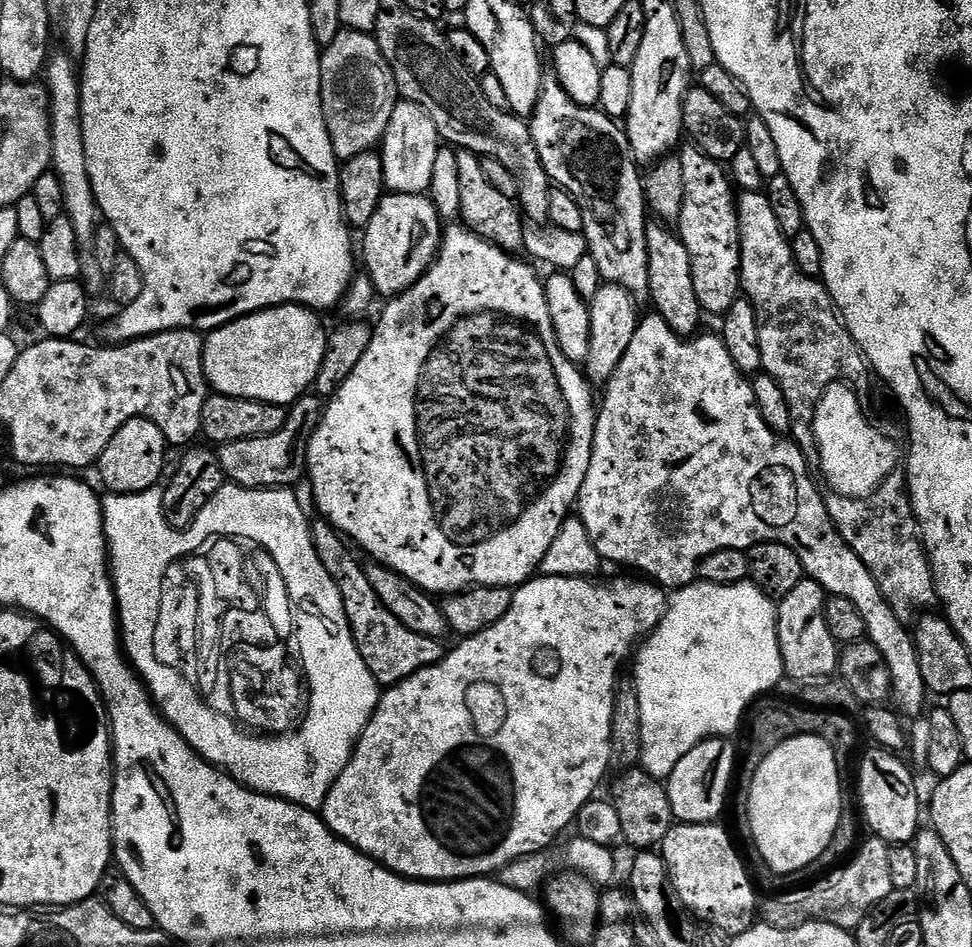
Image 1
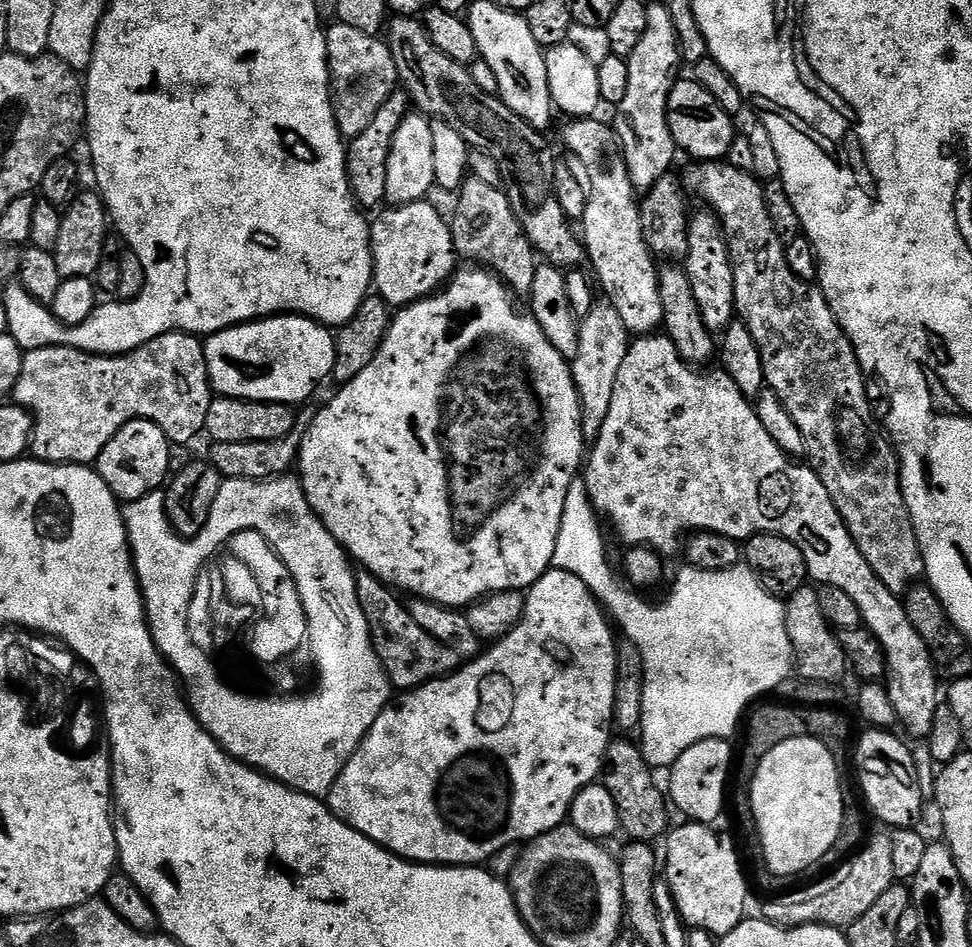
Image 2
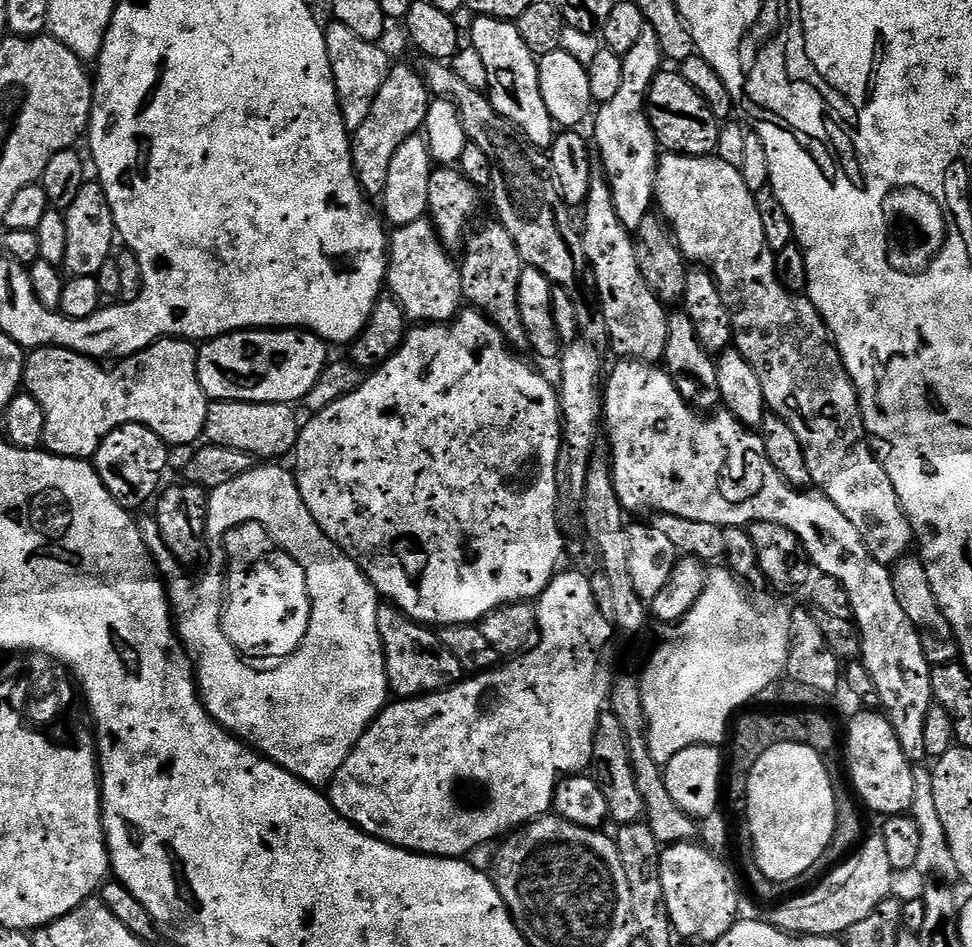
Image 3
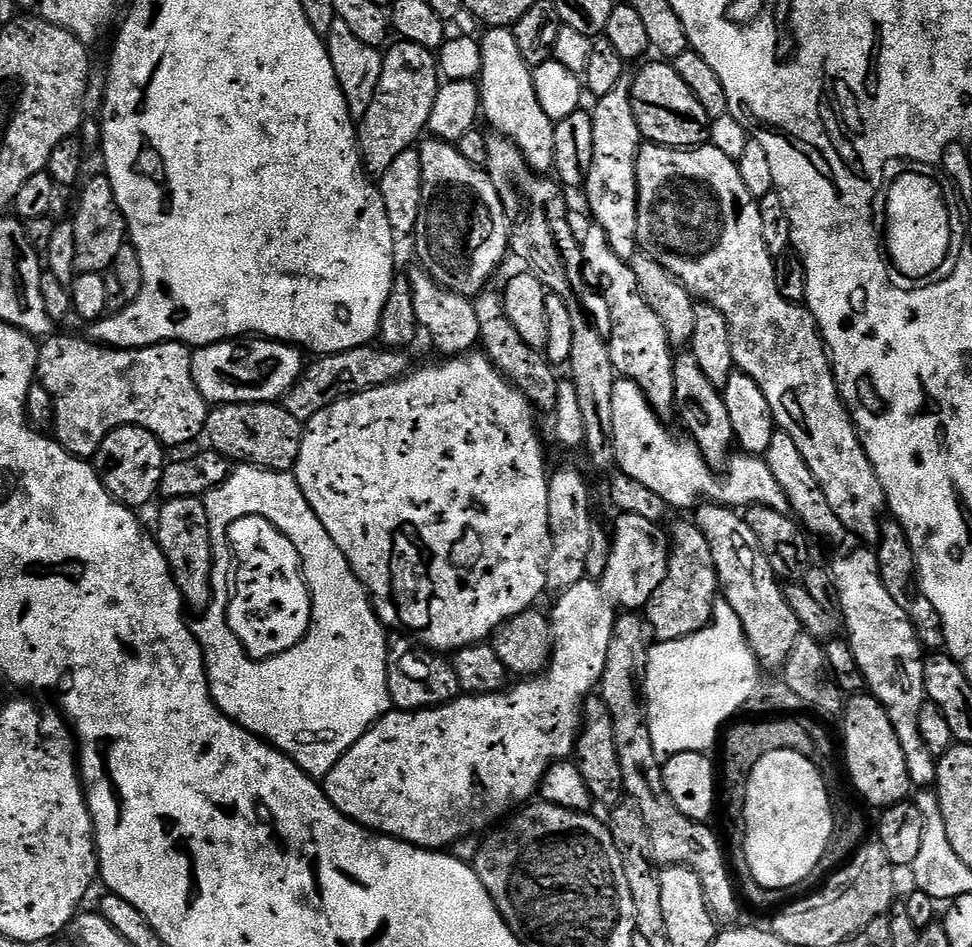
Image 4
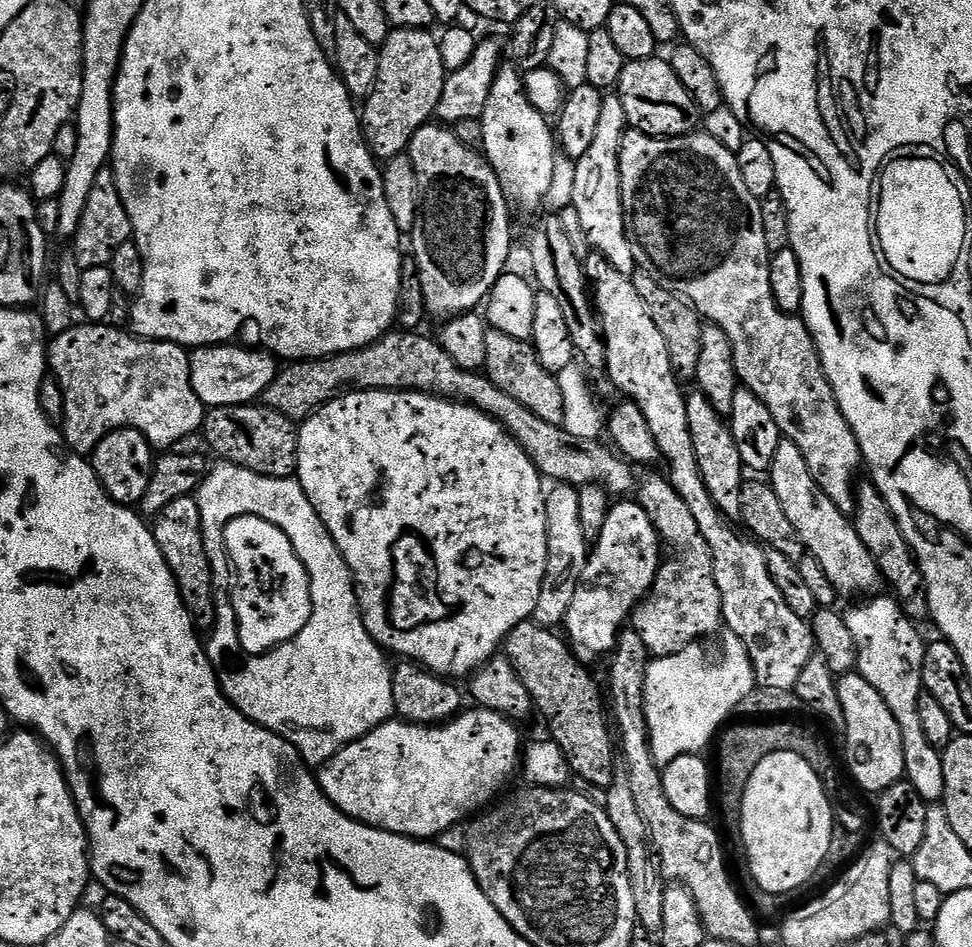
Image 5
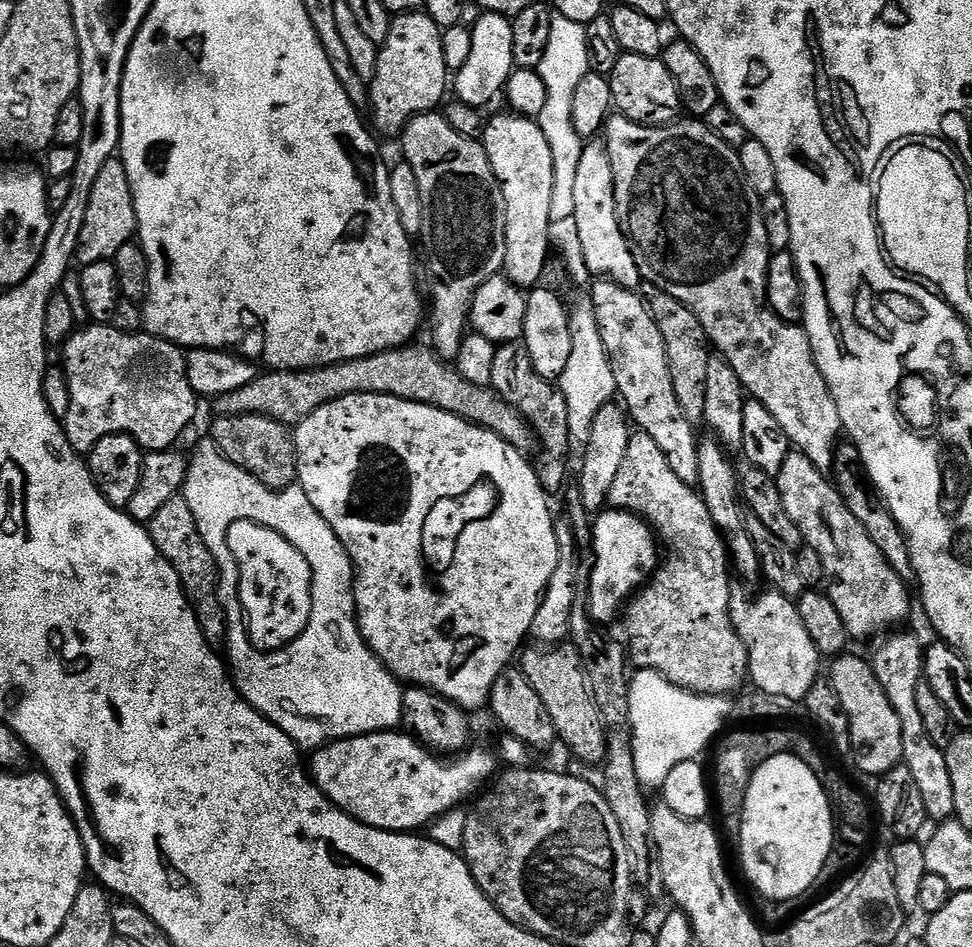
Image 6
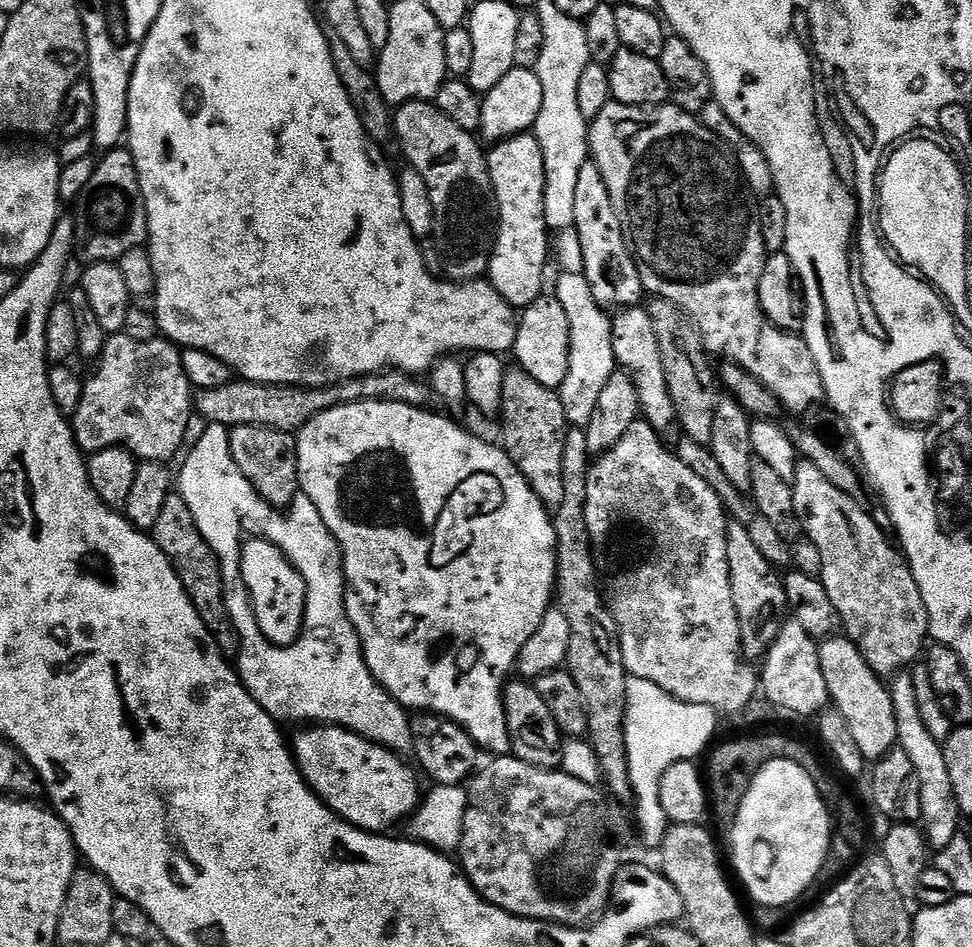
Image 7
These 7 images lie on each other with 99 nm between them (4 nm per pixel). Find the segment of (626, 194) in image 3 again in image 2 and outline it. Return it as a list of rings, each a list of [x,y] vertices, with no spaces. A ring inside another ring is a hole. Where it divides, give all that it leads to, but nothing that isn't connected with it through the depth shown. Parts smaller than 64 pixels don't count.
[[[658,2],[648,4],[646,30],[638,46],[626,57],[629,81],[626,96],[615,109],[614,131],[620,142],[620,153],[624,156],[626,170],[633,189],[647,190],[658,182],[658,178],[673,171],[672,163],[678,157],[678,149],[668,126],[668,94],[678,79],[676,71],[682,68],[680,39],[676,37],[670,14]]]

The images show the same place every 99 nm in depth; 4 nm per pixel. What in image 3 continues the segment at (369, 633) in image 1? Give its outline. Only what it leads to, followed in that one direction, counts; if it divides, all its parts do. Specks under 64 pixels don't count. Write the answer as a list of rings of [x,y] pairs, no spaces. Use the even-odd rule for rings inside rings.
[[[380,606],[378,634],[384,643],[384,662],[393,697],[429,696],[432,692],[452,688],[465,679],[466,670],[461,666],[460,659],[446,650],[439,635],[431,627],[418,624],[404,615],[399,608]]]

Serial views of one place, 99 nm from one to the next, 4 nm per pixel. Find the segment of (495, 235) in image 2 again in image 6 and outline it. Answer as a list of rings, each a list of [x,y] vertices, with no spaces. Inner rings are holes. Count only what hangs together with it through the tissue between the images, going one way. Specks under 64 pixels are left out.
[[[520,342],[501,344],[497,347],[494,354],[494,371],[490,378],[490,386],[495,392],[506,398],[506,402],[510,402],[510,406],[514,406],[514,410],[518,410],[518,414],[522,414],[522,418],[526,418],[528,425],[536,431],[542,445],[542,451],[535,457],[537,460],[534,460],[536,477],[540,479],[540,485],[544,487],[545,492],[555,494],[563,486],[564,475],[568,472],[564,459],[568,456],[568,444],[570,445],[572,440],[566,398],[553,381],[542,378],[542,374],[534,370],[534,362],[530,362],[530,354]]]

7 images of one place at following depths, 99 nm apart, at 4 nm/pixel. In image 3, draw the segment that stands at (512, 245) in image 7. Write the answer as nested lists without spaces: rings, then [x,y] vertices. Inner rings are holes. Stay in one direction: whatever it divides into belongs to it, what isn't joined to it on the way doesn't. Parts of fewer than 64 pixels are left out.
[[[476,16],[473,21],[470,46],[478,54],[478,58],[482,58],[486,95],[491,100],[494,110],[498,110],[498,114],[502,114],[510,122],[514,122],[514,126],[518,126],[522,130],[522,134],[526,134],[526,138],[530,138],[530,142],[534,142],[534,146],[545,150],[551,149],[558,135],[558,125],[552,120],[551,114],[546,108],[546,103],[542,100],[542,91],[539,90],[537,57],[532,55],[532,51],[526,46],[526,42],[522,42],[522,34],[513,21],[499,20],[493,16]]]

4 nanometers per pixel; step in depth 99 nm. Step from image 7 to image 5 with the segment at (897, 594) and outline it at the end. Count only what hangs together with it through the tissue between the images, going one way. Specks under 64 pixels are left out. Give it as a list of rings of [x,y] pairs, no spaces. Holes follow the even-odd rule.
[[[786,438],[781,439],[774,453],[770,483],[782,501],[782,510],[786,510],[794,530],[798,530],[798,538],[802,538],[807,555],[813,556],[822,570],[826,570],[826,578],[830,578],[834,590],[841,597],[864,598],[875,593],[876,583],[879,585],[882,577],[870,550],[866,550],[862,538],[858,538],[855,523],[844,516],[842,510],[838,510],[838,506],[826,498],[826,494],[822,494],[822,486],[814,482],[814,474],[810,474],[806,458],[802,458],[802,450],[798,450],[798,446]]]

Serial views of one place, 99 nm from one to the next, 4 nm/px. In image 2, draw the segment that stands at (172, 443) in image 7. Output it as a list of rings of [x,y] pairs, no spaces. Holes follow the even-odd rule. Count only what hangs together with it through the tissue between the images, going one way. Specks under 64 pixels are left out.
[[[167,332],[146,342],[142,347],[135,348],[133,352],[127,352],[125,356],[95,356],[77,348],[39,348],[33,352],[24,352],[24,361],[20,366],[20,373],[16,378],[16,384],[12,387],[11,394],[11,399],[21,404],[32,415],[30,452],[35,459],[44,460],[48,464],[83,464],[85,466],[95,465],[106,442],[110,442],[110,438],[114,438],[114,434],[118,434],[118,430],[122,430],[122,426],[126,426],[131,420],[154,422],[154,426],[162,429],[171,443],[191,445],[192,439],[204,432],[206,410],[210,410],[210,402],[213,398],[212,385],[208,383],[208,371],[204,369],[204,346],[201,337],[193,336],[191,332]]]

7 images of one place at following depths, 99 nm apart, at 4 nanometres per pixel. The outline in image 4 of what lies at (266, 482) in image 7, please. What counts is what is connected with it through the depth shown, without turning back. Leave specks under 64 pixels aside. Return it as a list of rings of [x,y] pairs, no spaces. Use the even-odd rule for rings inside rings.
[[[283,403],[271,404],[217,404],[209,411],[203,435],[211,451],[222,454],[228,461],[237,465],[252,464],[255,468],[265,468],[271,472],[292,472],[302,450],[304,424],[294,414],[290,414]]]

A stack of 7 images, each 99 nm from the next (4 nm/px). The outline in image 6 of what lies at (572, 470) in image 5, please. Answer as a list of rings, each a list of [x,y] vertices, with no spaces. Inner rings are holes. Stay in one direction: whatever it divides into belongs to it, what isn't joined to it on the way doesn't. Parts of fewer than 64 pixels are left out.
[[[409,342],[400,348],[338,362],[325,368],[299,368],[296,372],[261,371],[241,389],[215,397],[211,401],[213,413],[216,416],[258,414],[262,418],[274,418],[274,422],[279,424],[295,426],[310,418],[314,410],[350,394],[393,396],[446,410],[446,414],[454,414],[479,428],[498,434],[498,438],[519,452],[532,454],[537,451],[536,431],[528,425],[526,418],[522,418],[522,414],[518,414],[518,410],[514,410],[514,406],[510,406],[510,402],[506,402],[506,398],[502,398],[491,386],[474,386],[474,382],[466,382],[456,367],[441,358],[431,346],[416,343]]]

